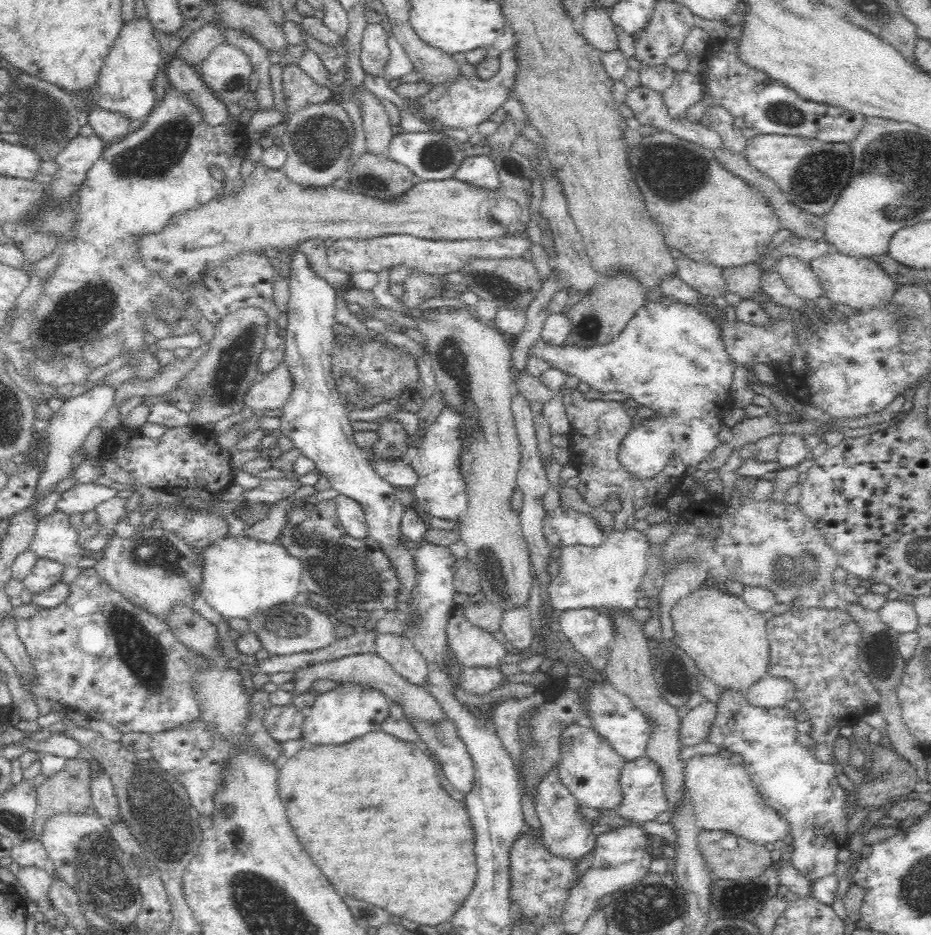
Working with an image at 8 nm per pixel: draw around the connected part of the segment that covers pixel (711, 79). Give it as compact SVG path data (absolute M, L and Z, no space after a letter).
M724 41L720 44L717 52L708 54L708 87L712 99L724 107L728 107L730 113L736 118L742 118L745 126L753 130L757 135L779 134L816 139L820 142L850 142L861 129L865 116L838 108L837 106L825 105L816 101L804 100L800 95L789 90L779 81L774 82L759 70L752 69L742 64L735 53L735 41Z

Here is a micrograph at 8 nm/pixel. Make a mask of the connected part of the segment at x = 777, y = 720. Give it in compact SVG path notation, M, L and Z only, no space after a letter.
M720 689L717 713L708 727L704 741L744 758L742 765L758 794L788 823L788 836L794 847L790 856L792 865L810 881L834 873L838 863L837 854L848 842L848 816L845 812L848 792L838 785L836 768L832 764L818 762L811 755L810 749L797 741L796 718L788 708L753 706L745 698L744 690Z

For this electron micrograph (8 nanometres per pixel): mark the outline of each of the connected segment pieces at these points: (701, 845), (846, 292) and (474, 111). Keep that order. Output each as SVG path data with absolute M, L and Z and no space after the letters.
M699 829L698 848L713 877L733 881L760 876L773 861L765 845L740 841L734 849L724 849L720 840L726 831Z
M831 250L810 259L808 266L811 267L819 281L824 296L830 298L833 303L848 305L852 309L871 307L877 303L886 302L897 285L893 278L869 257L857 257Z
M515 44L513 46L510 46L510 48L504 50L504 52L500 53L499 55L500 59L500 70L497 72L497 74L490 78L489 80L476 80L474 76L472 78L466 78L466 76L460 75L458 78L452 78L452 80L448 80L448 82L440 82L437 84L432 84L430 86L430 90L426 92L426 94L422 94L422 96L415 97L413 99L405 99L404 100L404 108L414 116L414 118L418 118L418 120L422 120L424 124L432 124L432 122L435 122L436 125L441 126L441 128L447 129L447 130L466 130L467 132L474 131L475 128L480 124L488 121L488 118L490 114L492 114L498 107L502 107L502 104L504 104L505 100L509 98L509 93L511 92L512 86L514 86L514 78L516 78L516 59L515 59Z

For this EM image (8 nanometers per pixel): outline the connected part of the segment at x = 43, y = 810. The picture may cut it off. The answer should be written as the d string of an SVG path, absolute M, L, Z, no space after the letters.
M67 759L65 767L54 774L46 777L43 783L36 786L36 812L34 816L34 830L30 838L37 838L41 834L42 827L53 814L64 811L90 811L92 805L92 765L86 759Z

